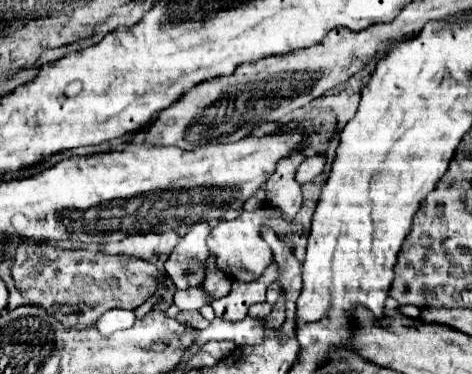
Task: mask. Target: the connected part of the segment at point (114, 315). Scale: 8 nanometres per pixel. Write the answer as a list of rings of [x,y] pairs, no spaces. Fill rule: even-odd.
[[[112,310],[112,312],[106,312],[96,328],[102,332],[102,334],[112,334],[116,330],[124,330],[124,328],[130,328],[134,324],[134,312],[128,312],[128,310]]]

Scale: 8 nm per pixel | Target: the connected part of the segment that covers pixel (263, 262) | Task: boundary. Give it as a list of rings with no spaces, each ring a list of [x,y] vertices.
[[[244,212],[232,222],[220,222],[208,236],[208,248],[216,256],[216,266],[226,272],[232,280],[254,282],[262,276],[266,266],[272,262],[272,250],[262,238],[262,226],[266,226],[264,212]]]

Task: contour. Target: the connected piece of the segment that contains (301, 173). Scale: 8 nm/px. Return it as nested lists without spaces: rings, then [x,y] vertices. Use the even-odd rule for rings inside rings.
[[[316,154],[316,156],[306,158],[306,160],[300,164],[298,172],[296,172],[296,182],[298,182],[298,184],[312,182],[314,176],[318,176],[318,174],[322,172],[322,168],[324,168],[324,156],[322,156],[322,154]]]

